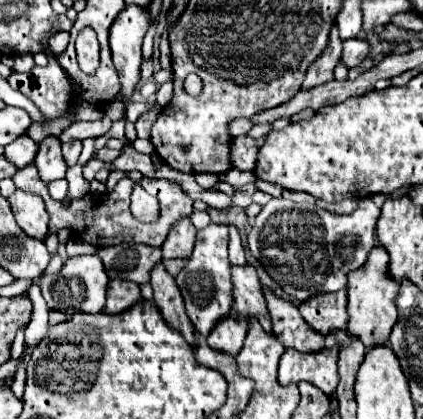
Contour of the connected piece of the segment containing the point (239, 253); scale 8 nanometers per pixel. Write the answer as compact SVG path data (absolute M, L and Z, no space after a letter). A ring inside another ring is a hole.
M227 225L229 227L229 261L235 263L235 265L241 265L245 263L245 253L243 253L243 245L241 245L241 239L239 239L239 231L233 227L233 225Z

